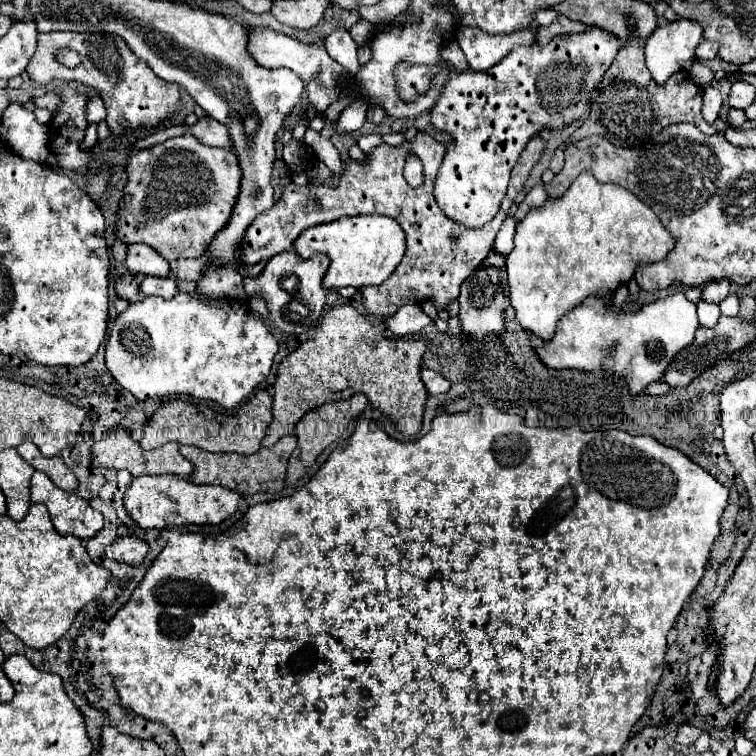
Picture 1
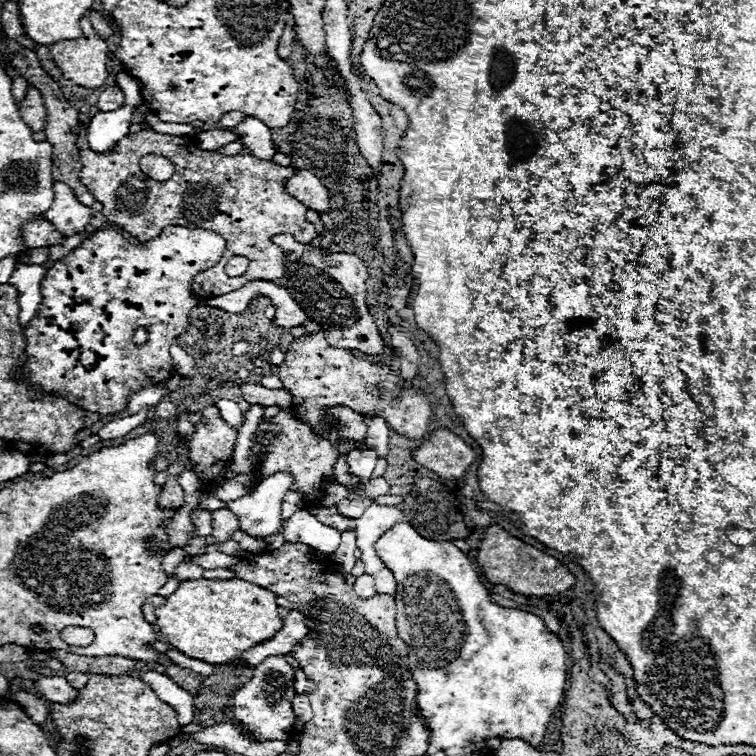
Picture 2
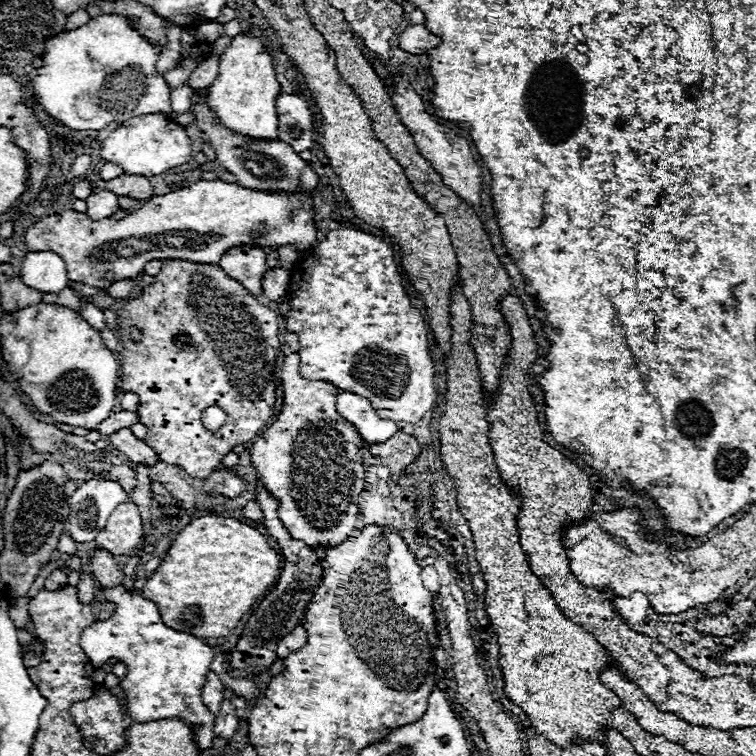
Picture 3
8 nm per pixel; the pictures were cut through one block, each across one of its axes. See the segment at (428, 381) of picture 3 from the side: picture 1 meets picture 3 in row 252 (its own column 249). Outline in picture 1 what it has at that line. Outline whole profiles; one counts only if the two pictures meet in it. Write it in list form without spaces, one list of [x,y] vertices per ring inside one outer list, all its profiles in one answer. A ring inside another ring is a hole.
[[[178,292],[172,300],[146,296],[130,304],[128,310],[114,320],[110,338],[106,340],[106,368],[114,380],[138,400],[188,394],[198,400],[212,400],[226,410],[236,408],[268,378],[276,354],[278,340],[268,332],[266,324],[250,312],[248,302],[230,298],[214,300],[198,292]]]

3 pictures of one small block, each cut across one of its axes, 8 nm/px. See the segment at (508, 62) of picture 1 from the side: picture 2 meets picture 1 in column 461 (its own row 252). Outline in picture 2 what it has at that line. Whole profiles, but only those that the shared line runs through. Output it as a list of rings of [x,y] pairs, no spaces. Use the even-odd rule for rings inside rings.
[[[170,226],[170,228],[164,228],[162,234],[158,238],[152,238],[150,242],[144,242],[140,246],[132,246],[128,240],[124,240],[120,234],[112,232],[112,230],[98,230],[94,234],[90,234],[78,248],[74,248],[68,256],[64,256],[62,260],[54,262],[52,268],[46,272],[44,280],[42,280],[42,302],[40,302],[40,308],[34,316],[34,320],[24,328],[24,338],[26,338],[26,356],[28,356],[28,362],[26,362],[26,372],[30,376],[30,384],[34,388],[42,388],[42,390],[48,390],[48,392],[56,392],[58,396],[64,396],[68,398],[68,402],[84,408],[86,412],[98,412],[100,416],[112,416],[120,410],[126,410],[126,400],[128,400],[128,394],[130,392],[136,392],[138,388],[142,386],[154,386],[154,384],[162,384],[164,380],[168,380],[172,374],[174,374],[174,368],[172,368],[172,358],[170,358],[170,344],[184,332],[186,324],[188,324],[188,314],[190,310],[198,304],[198,300],[194,298],[192,290],[190,290],[190,280],[202,272],[202,270],[208,270],[212,268],[224,254],[226,250],[226,242],[220,234],[212,232],[212,230],[190,230],[190,228],[184,228],[184,226]],[[138,326],[144,326],[148,332],[150,332],[150,340],[144,342],[144,344],[134,344],[132,342],[132,336],[134,336],[134,330]]]

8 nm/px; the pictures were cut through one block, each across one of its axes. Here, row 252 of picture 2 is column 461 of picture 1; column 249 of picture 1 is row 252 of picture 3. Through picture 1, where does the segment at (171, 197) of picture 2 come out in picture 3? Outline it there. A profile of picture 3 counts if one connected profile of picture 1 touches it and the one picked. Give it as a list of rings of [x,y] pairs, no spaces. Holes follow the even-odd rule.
[[[250,246],[230,248],[218,264],[230,278],[238,280],[250,294],[262,296],[262,276],[268,270],[264,250]]]

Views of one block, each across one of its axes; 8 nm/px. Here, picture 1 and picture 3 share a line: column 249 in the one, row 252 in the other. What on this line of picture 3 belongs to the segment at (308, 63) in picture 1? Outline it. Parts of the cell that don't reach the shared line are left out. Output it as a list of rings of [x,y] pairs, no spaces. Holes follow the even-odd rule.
[[[28,252],[22,262],[20,278],[26,286],[44,294],[58,294],[70,284],[66,276],[66,264],[54,252]]]

